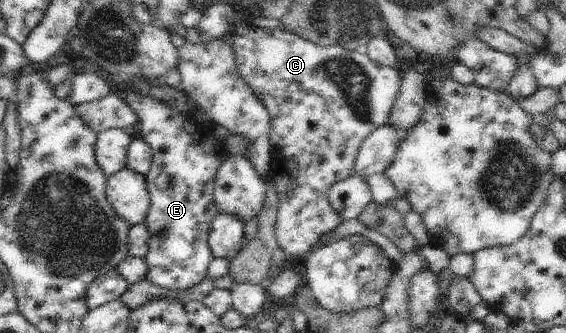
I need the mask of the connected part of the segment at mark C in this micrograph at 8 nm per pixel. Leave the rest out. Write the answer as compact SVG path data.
M248 21L237 22L230 34L230 45L236 56L236 65L241 78L253 89L253 92L260 98L263 106L268 110L270 116L270 145L271 145L271 164L273 170L270 173L270 180L283 180L287 184L287 190L279 192L279 210L276 216L275 238L276 245L284 250L290 257L304 258L312 250L312 246L320 239L322 235L333 230L342 223L336 210L333 210L329 200L330 188L338 182L351 176L355 159L358 156L358 150L362 142L376 129L386 124L389 118L391 107L399 96L399 89L402 83L403 73L394 67L384 67L370 60L364 51L353 52L345 50L342 46L322 47L307 39L301 38L294 32L287 31L285 28L270 29L266 27L257 27Z

